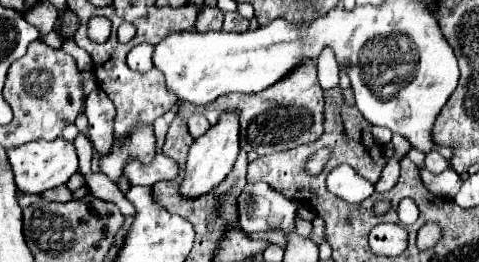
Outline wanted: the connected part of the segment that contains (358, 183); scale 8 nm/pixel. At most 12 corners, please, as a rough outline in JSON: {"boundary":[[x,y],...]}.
{"boundary":[[347,164],[327,176],[327,188],[351,204],[375,192],[369,180]]}

